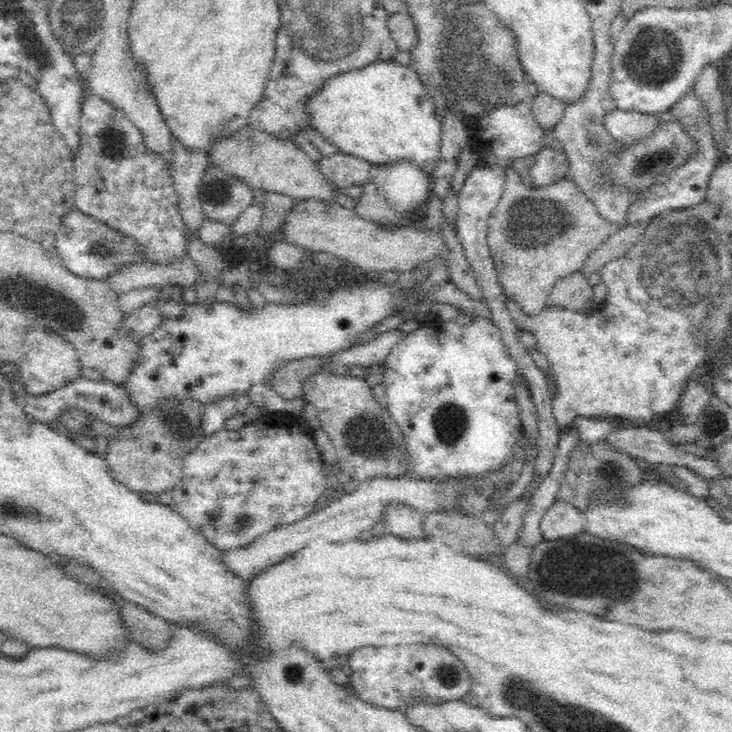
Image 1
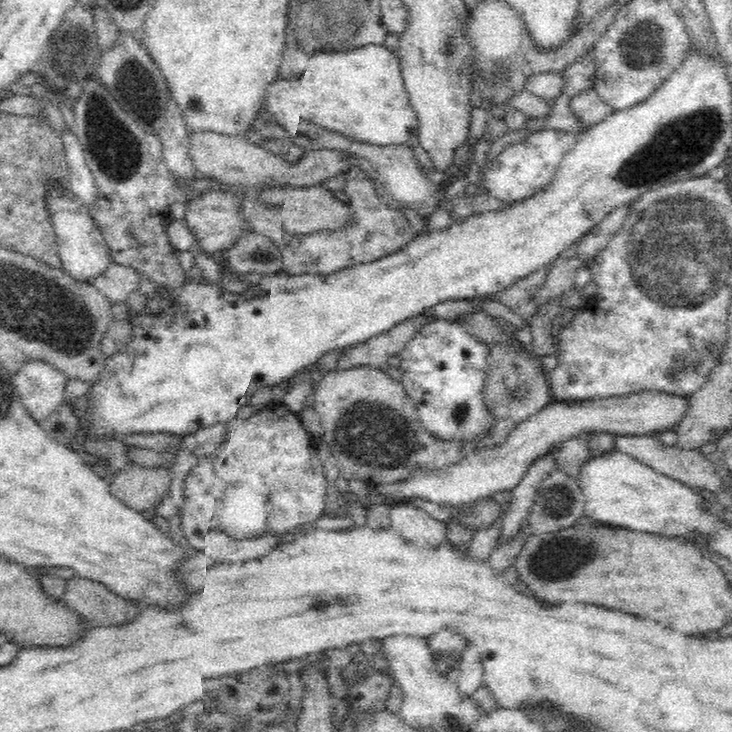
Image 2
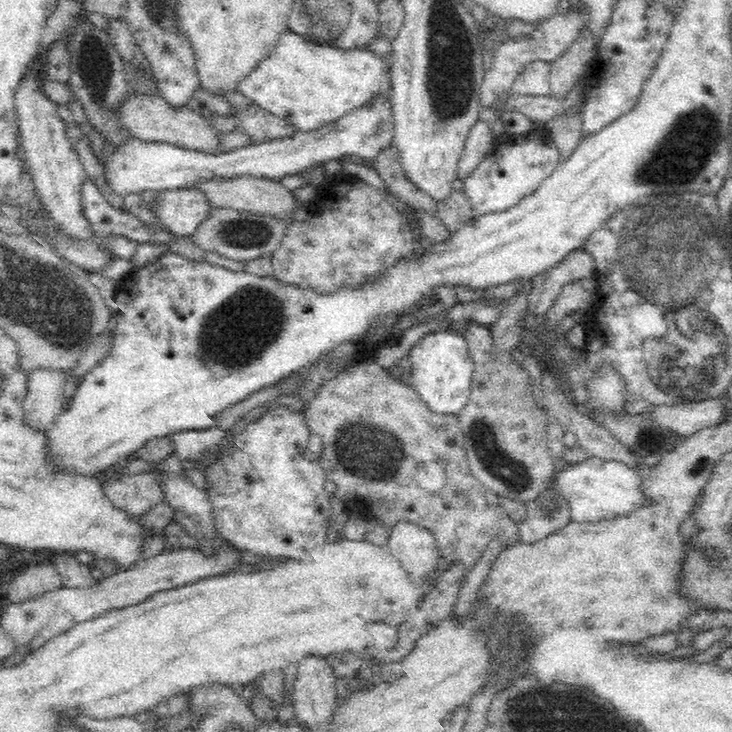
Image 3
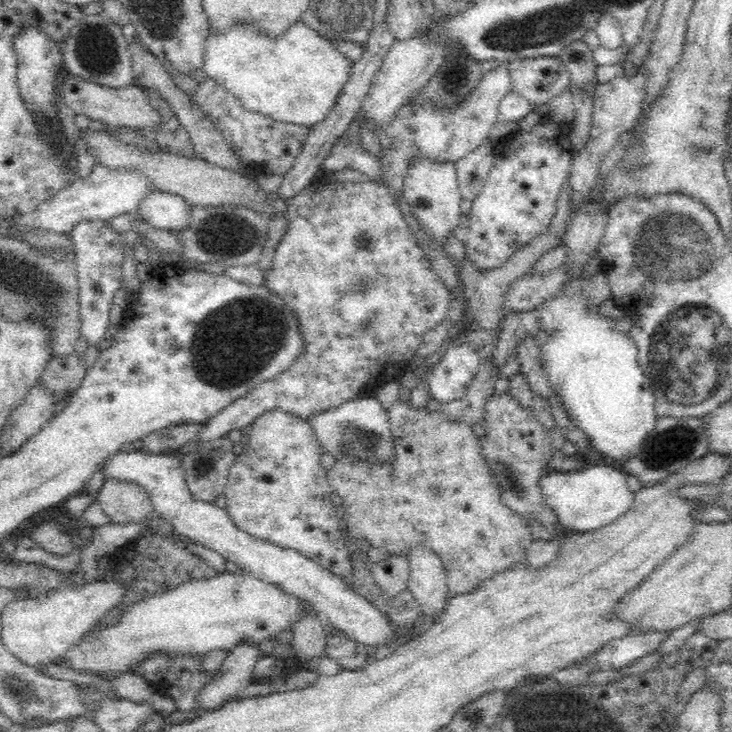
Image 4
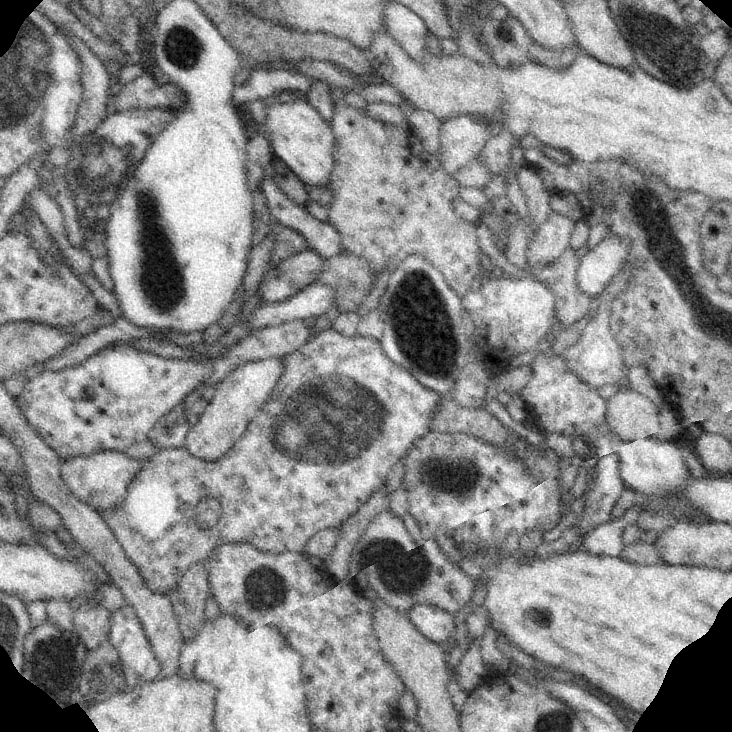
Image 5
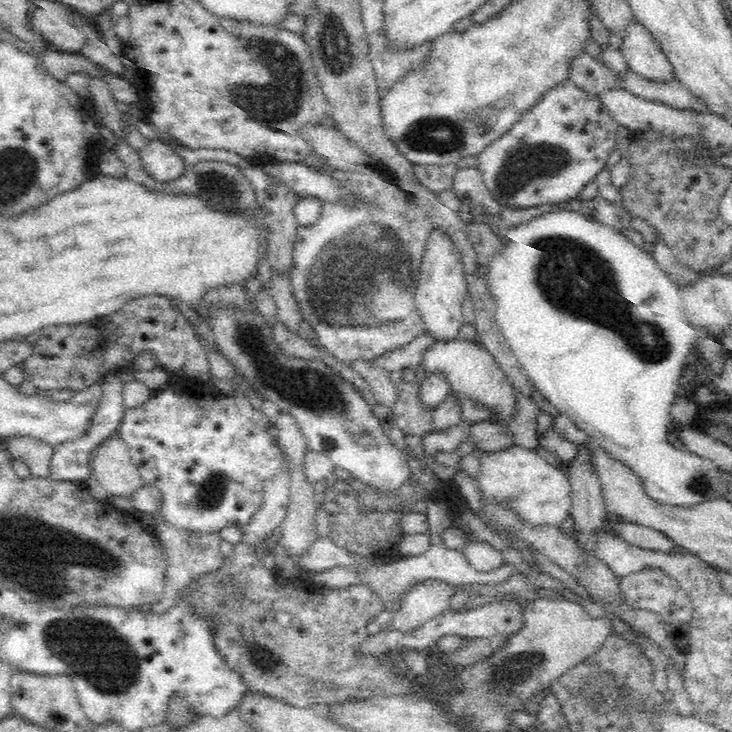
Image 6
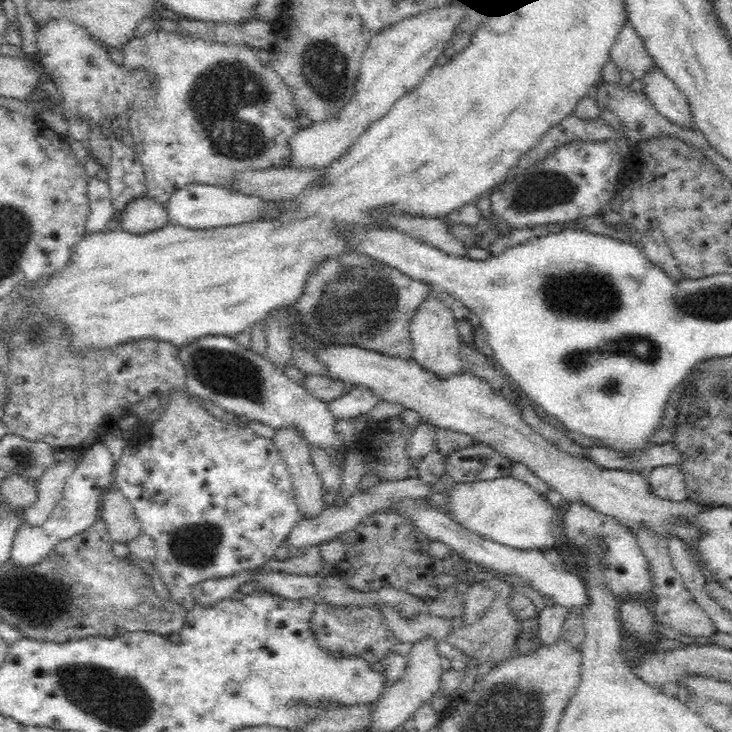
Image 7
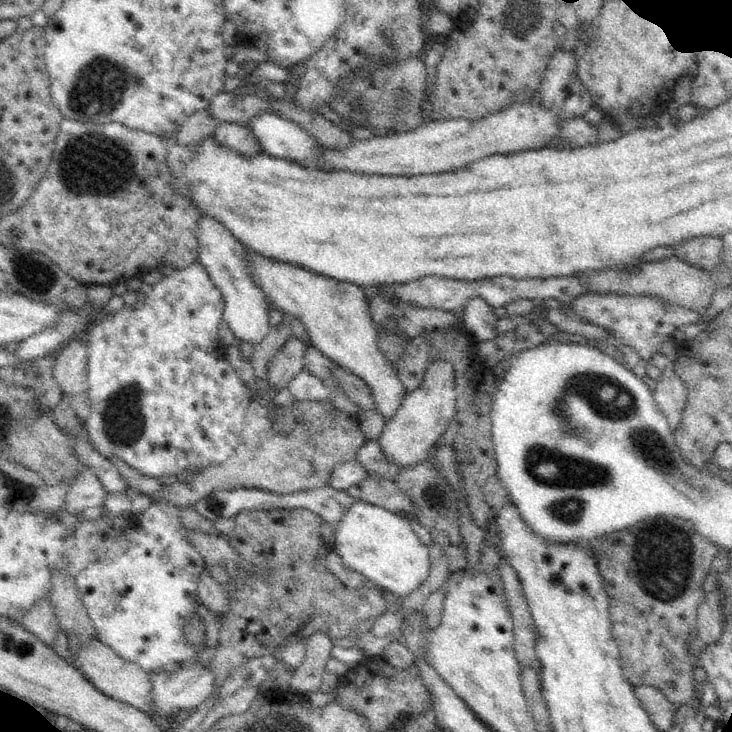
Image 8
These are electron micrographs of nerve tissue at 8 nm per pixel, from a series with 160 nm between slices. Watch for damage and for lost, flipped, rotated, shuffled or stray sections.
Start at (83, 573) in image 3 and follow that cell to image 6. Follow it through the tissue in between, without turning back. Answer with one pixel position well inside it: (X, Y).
(38, 455)

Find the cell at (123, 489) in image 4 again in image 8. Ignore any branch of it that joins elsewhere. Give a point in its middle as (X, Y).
(71, 365)

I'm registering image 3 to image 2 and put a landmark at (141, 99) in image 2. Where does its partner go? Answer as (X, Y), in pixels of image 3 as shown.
(137, 83)

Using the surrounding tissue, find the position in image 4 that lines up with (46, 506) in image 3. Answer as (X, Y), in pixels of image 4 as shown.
(41, 501)

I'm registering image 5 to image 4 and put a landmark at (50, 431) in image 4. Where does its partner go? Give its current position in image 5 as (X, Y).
(656, 520)

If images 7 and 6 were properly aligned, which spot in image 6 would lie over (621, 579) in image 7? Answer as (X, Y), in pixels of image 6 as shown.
(611, 563)

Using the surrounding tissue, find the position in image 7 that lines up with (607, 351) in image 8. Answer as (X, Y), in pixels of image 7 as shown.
(565, 230)

